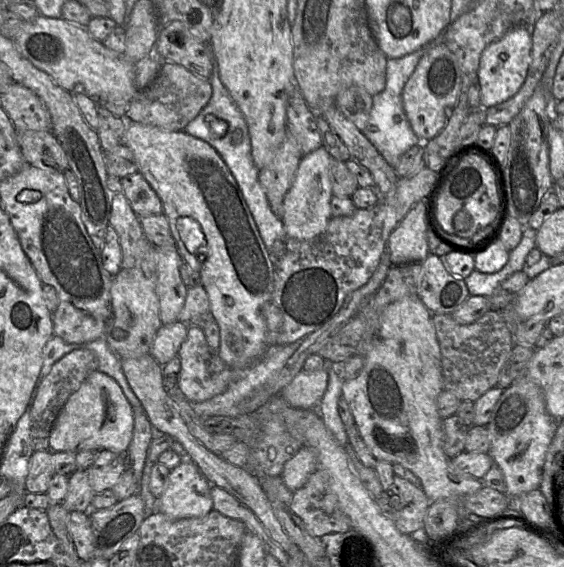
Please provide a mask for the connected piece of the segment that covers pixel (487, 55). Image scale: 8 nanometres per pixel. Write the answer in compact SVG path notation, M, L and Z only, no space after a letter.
M516 27L489 44L482 52L477 79L480 85L480 107L485 109L512 98L522 87L531 63L532 34L527 27Z

